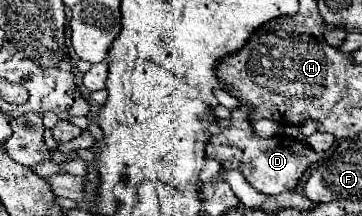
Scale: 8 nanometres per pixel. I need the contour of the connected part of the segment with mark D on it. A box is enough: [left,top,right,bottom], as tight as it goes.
[206,106,322,196]

